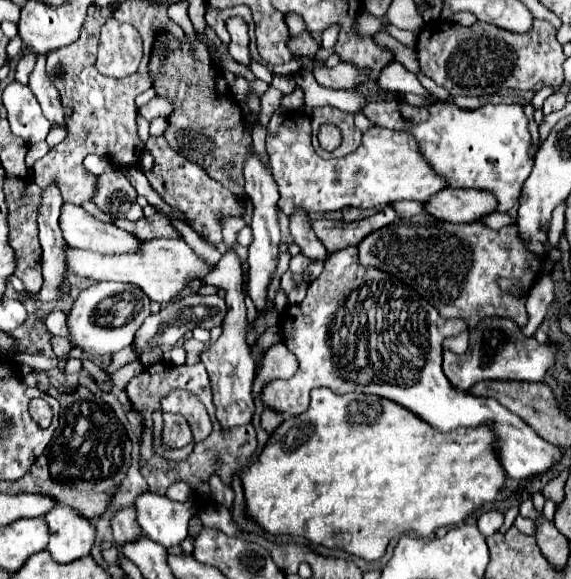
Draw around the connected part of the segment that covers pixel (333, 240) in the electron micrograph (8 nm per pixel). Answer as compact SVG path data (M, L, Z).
M387 205L379 213L375 213L373 217L367 217L367 219L361 219L361 221L353 221L353 223L329 221L329 219L315 221L313 231L325 243L327 251L333 253L333 251L341 251L341 249L345 249L349 245L361 243L361 239L365 235L369 235L371 231L377 231L377 229L393 223L395 217L397 215L393 215L393 209Z

